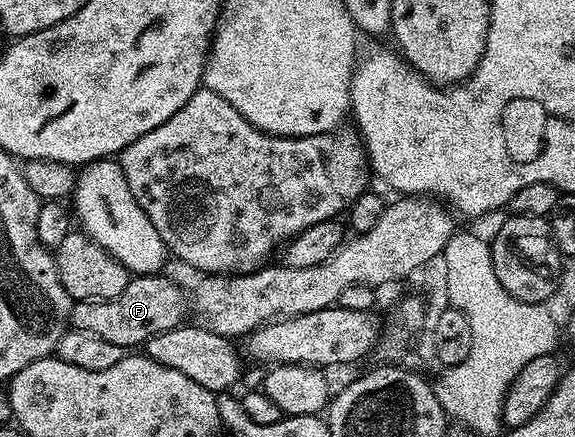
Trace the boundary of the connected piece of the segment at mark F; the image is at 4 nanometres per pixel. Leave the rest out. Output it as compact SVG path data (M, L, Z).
M156 274L154 276L132 275L131 280L112 300L77 300L71 305L70 327L77 330L89 330L92 334L101 334L105 342L113 342L113 346L121 346L125 350L135 350L138 346L146 345L149 338L157 334L165 334L165 330L173 330L184 323L183 320L189 312L189 296L179 289L175 280L170 280L167 274Z

